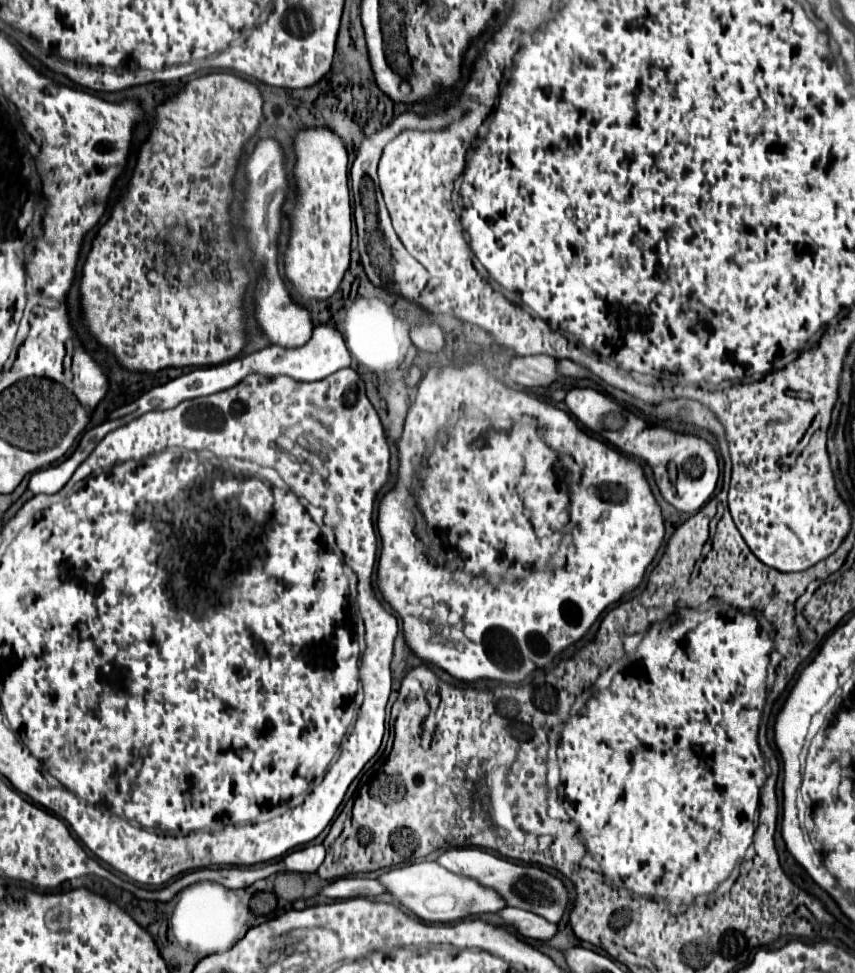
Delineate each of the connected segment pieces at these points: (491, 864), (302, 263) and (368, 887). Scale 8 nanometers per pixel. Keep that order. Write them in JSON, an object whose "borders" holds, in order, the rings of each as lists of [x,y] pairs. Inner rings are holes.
{"borders":[[[[451,848],[451,850],[443,852],[437,858],[437,862],[451,872],[471,876],[471,878],[479,880],[481,884],[495,888],[505,898],[507,906],[531,910],[531,912],[543,916],[545,920],[551,920],[553,924],[557,924],[567,910],[569,892],[567,892],[565,884],[557,876],[545,872],[539,866],[517,864],[517,862],[511,862],[507,858],[499,858],[499,856],[485,852],[485,850],[479,850],[479,848]]],[[[327,128],[297,132],[295,136],[295,178],[299,186],[293,212],[293,232],[285,252],[287,280],[311,300],[333,296],[349,268],[351,244],[351,206],[349,206],[349,170],[347,150],[339,136]]],[[[339,878],[321,890],[323,896],[337,898],[337,900],[359,898],[359,896],[373,898],[383,892],[387,892],[387,890],[383,890],[379,880],[369,880],[369,878]]]]}

